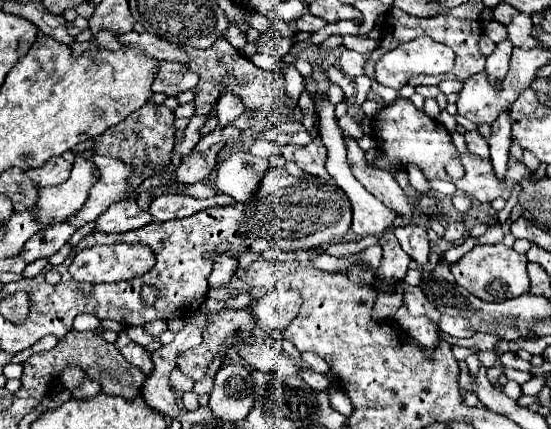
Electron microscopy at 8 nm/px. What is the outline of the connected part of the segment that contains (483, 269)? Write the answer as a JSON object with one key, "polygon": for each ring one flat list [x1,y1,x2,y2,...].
{"polygon":[[503,243,497,245,477,245,465,253,455,265,451,265,457,285,465,287,469,293,483,301,503,301,513,299,529,291,529,277,525,271,525,255,515,253]]}

